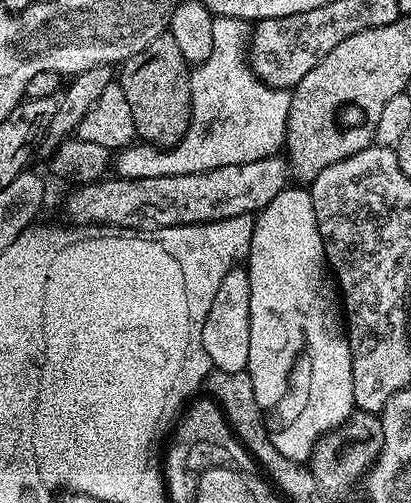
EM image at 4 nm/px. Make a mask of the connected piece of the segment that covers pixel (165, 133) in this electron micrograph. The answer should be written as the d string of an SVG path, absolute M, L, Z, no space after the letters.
M164 34L153 38L153 42L149 42L149 46L145 46L145 50L141 50L141 54L133 54L128 60L122 61L121 69L123 73L118 73L117 82L125 90L125 98L129 98L129 110L133 110L133 126L135 127L135 135L142 143L151 144L154 148L172 148L177 142L181 142L181 138L189 130L189 122L191 121L191 68L187 63L185 54L181 54L181 50L177 47L177 42L173 42L173 38L169 34Z

